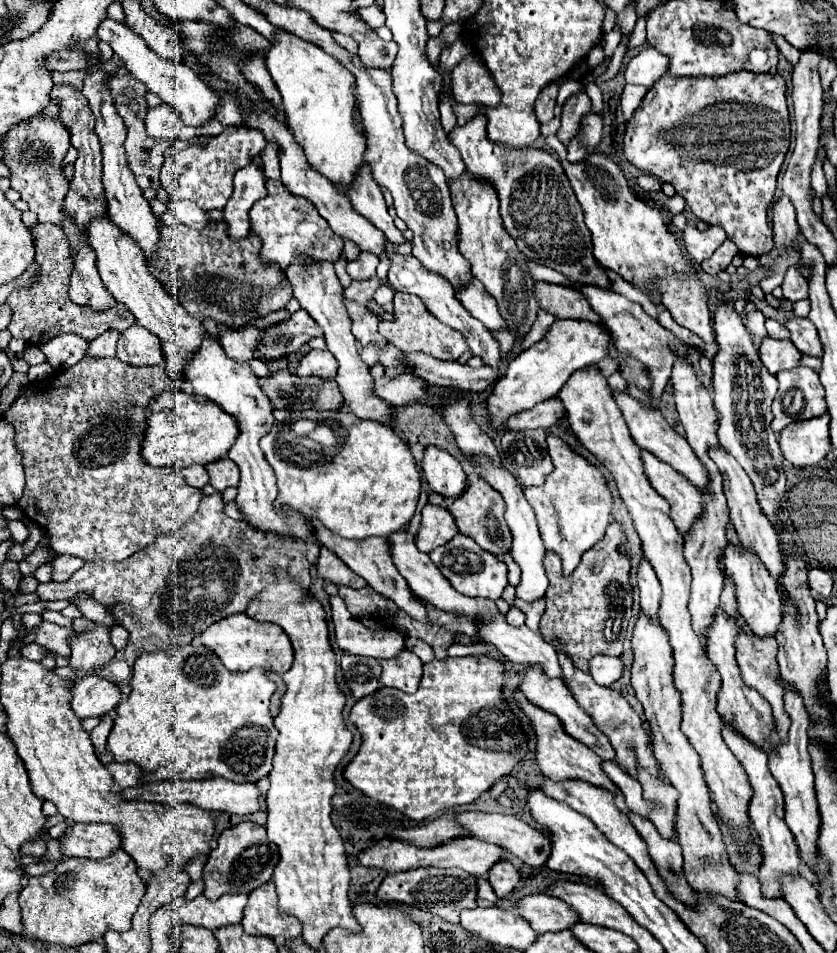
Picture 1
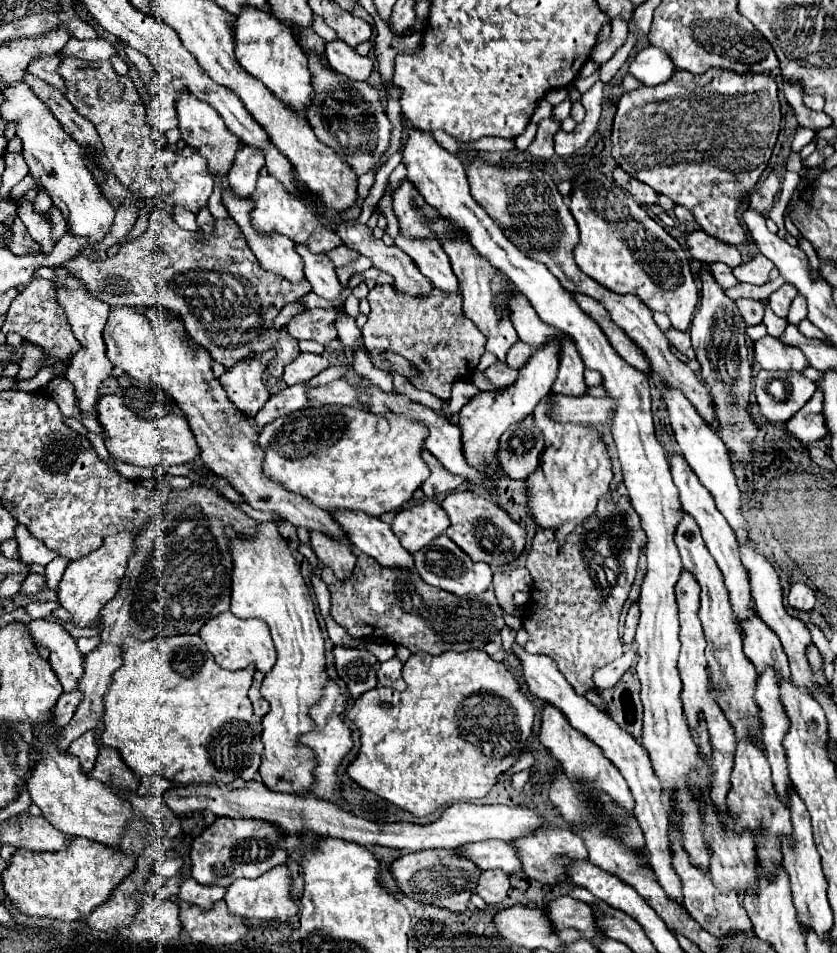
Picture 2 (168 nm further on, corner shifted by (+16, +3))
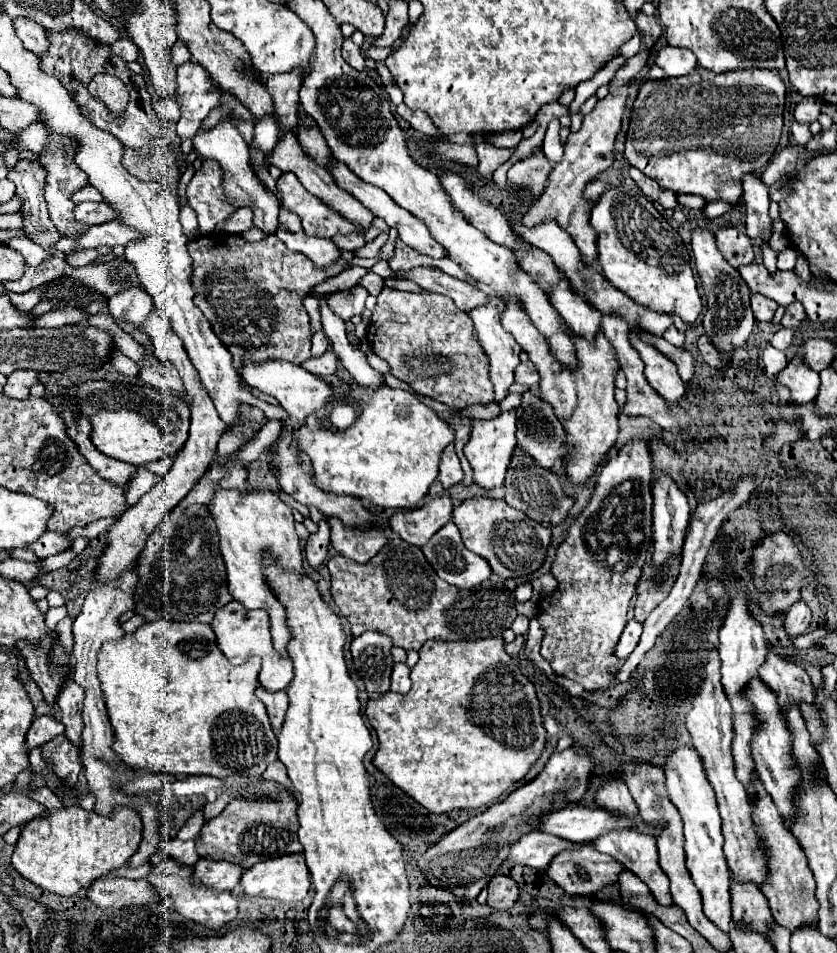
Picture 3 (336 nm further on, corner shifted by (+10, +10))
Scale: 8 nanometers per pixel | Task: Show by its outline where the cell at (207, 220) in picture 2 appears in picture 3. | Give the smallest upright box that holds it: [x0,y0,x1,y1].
[218,206,254,234]

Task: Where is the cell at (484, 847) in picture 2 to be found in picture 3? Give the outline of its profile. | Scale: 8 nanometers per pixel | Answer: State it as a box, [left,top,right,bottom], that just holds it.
[510,832,580,868]

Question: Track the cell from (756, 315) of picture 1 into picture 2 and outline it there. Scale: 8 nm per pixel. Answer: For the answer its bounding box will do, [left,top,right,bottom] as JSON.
[736,299,764,325]

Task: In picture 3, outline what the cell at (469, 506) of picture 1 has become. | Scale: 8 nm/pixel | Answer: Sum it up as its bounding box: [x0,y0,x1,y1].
[452,496,552,580]

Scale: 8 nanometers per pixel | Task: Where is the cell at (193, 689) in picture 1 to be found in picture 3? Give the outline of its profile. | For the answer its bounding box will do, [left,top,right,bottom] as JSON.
[98,620,276,778]

